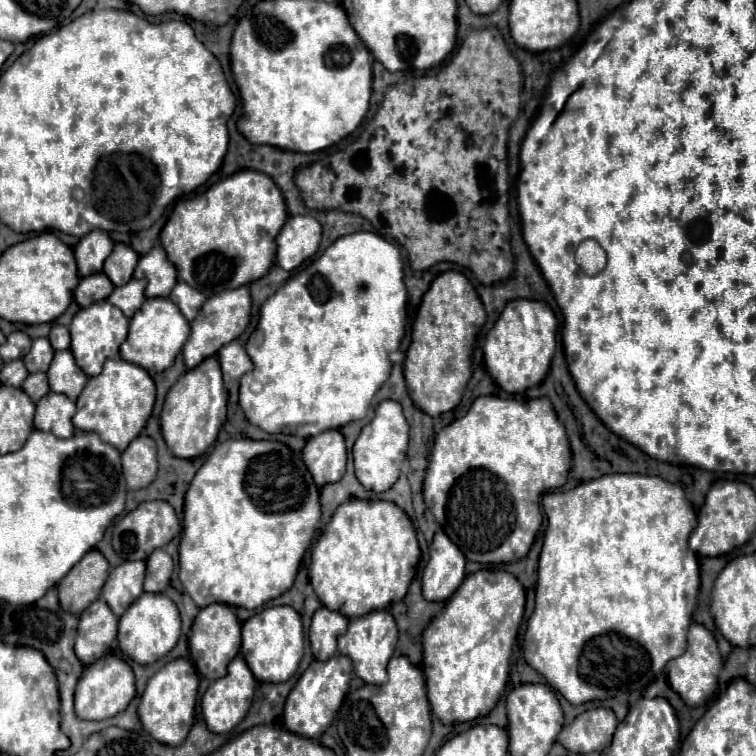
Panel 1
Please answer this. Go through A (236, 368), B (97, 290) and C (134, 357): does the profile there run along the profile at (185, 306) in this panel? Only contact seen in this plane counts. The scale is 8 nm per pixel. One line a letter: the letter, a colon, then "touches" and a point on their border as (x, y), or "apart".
A: apart
B: apart
C: touches (179, 309)

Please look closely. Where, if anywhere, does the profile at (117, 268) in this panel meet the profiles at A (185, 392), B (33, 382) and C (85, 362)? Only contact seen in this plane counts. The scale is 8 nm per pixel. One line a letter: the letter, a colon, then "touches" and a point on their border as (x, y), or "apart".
A: apart
B: apart
C: apart

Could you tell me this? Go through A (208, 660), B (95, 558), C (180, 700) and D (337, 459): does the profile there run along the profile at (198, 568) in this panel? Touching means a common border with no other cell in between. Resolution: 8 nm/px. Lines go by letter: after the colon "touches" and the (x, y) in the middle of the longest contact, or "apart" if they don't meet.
A: touches (218, 602)
B: apart
C: apart
D: touches (309, 471)

